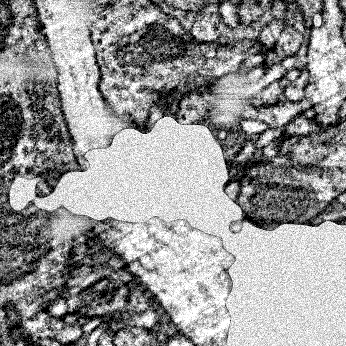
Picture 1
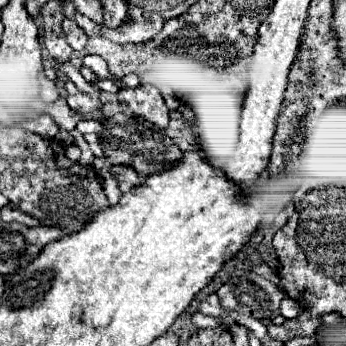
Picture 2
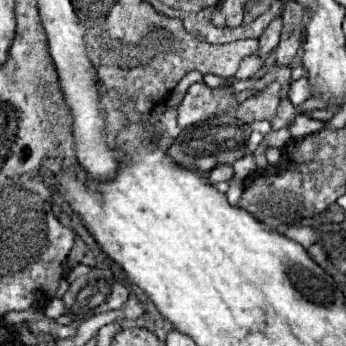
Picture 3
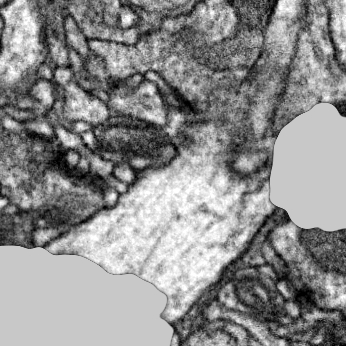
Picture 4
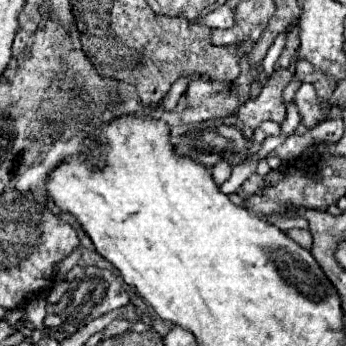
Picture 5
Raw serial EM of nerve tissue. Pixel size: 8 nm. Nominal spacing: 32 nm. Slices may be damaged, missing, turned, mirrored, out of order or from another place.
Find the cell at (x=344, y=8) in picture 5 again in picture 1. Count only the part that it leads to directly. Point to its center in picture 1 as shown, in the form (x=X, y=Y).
(x=330, y=69)

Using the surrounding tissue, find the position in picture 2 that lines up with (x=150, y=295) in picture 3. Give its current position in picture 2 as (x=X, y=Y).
(x=195, y=295)

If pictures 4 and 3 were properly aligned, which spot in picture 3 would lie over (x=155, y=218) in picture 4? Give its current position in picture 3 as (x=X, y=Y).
(x=190, y=218)

